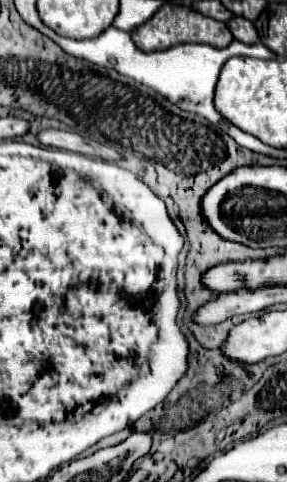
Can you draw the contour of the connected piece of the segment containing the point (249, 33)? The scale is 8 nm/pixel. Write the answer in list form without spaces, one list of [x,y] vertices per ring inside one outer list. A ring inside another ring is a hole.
[[[232,16],[232,20],[226,22],[232,36],[244,44],[256,44],[258,42],[258,32],[254,28],[254,24],[250,20],[246,20],[244,16]]]

